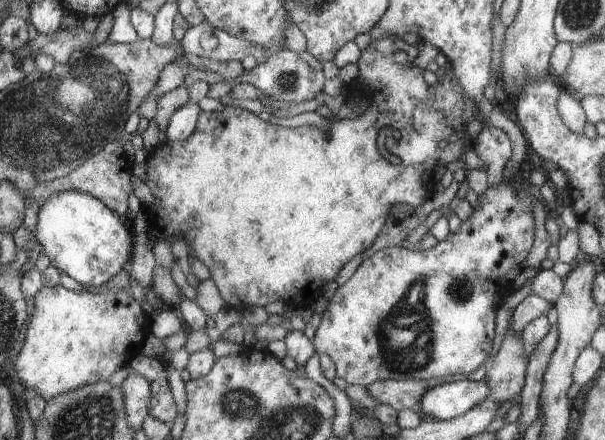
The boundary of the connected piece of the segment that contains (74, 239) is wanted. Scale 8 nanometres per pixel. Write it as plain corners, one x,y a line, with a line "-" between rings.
67,190
47,198
39,208
34,233
42,252
49,257
50,265
83,286
107,283
121,271
121,267
125,267
123,263
129,259
131,252
133,257
133,235
129,235
114,210
99,198
79,190

